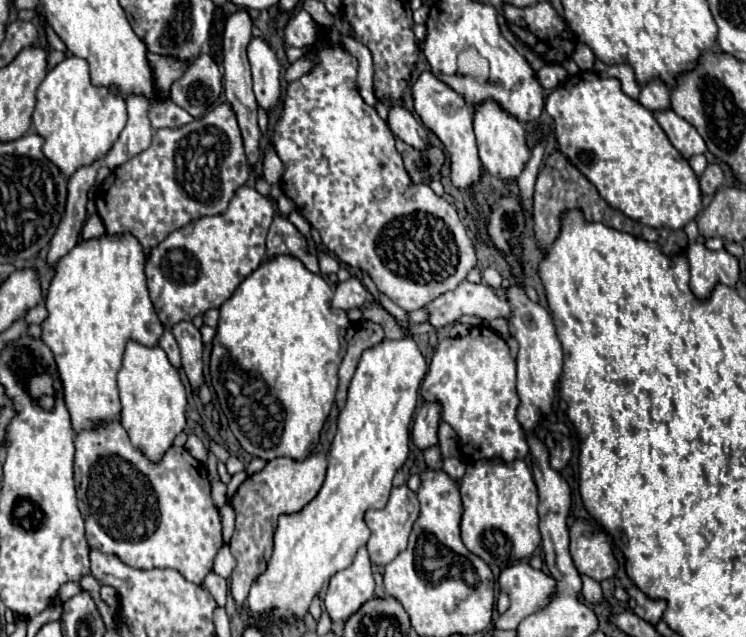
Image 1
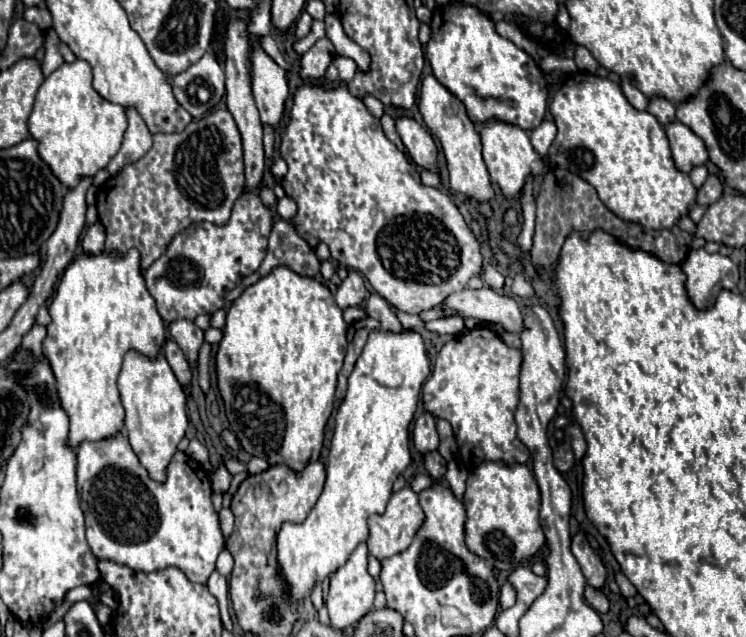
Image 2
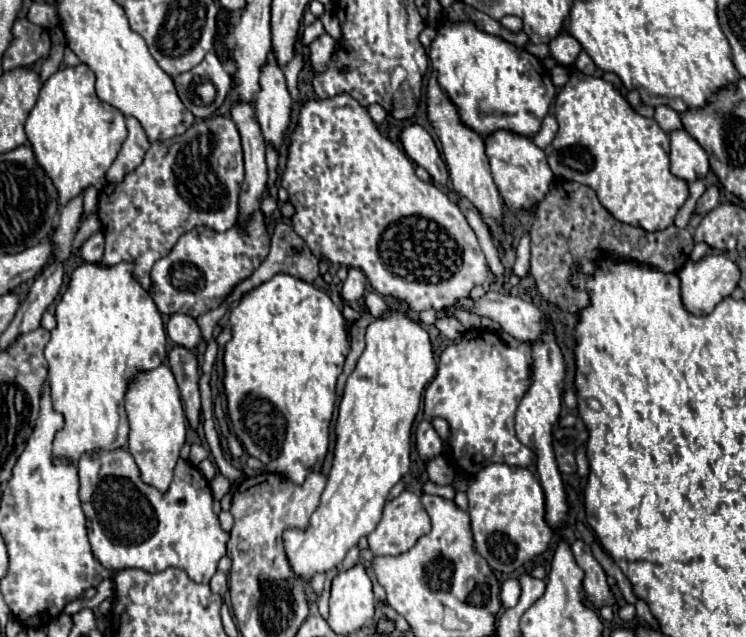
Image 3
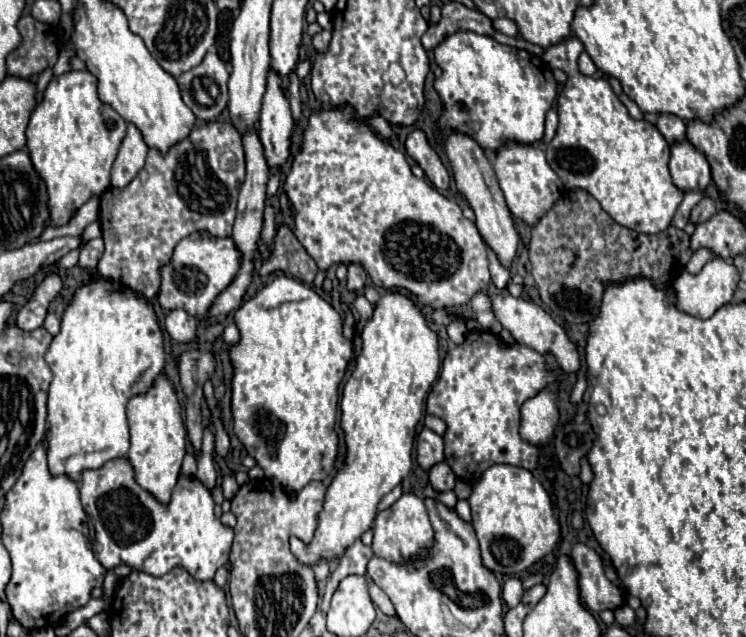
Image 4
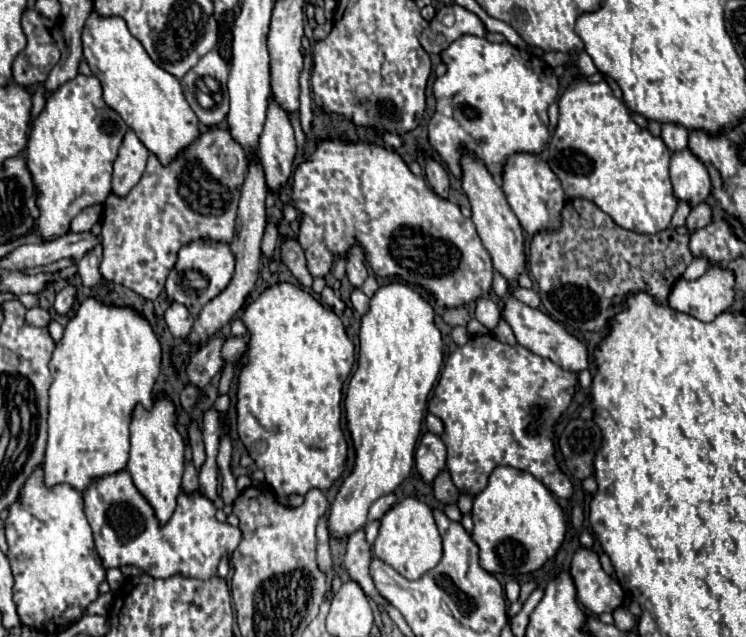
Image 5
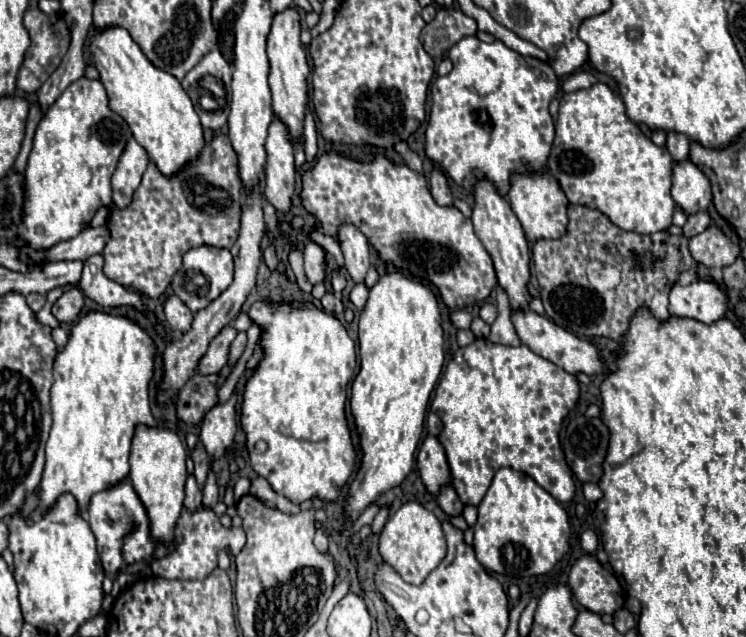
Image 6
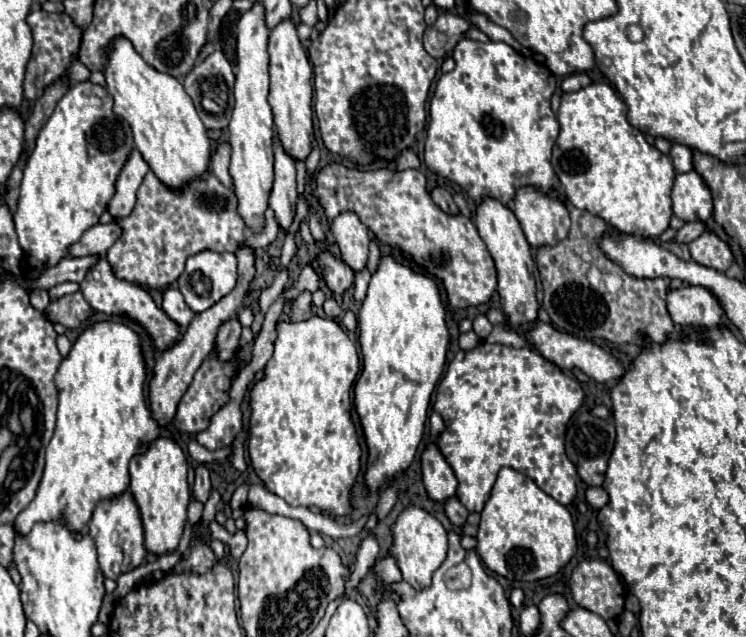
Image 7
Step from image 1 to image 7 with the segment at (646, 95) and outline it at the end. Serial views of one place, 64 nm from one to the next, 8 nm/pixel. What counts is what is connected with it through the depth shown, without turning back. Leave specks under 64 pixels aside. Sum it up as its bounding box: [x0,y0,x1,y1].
[670,144,694,174]

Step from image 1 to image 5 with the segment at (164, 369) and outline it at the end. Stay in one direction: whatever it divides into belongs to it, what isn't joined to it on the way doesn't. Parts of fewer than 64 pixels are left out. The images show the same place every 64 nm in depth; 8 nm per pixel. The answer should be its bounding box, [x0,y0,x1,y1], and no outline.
[128,400,184,524]

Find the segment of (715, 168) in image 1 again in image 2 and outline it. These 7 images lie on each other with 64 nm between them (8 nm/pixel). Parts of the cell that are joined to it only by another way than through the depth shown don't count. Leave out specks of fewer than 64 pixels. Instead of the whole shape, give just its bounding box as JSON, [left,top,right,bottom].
[696,176,722,206]

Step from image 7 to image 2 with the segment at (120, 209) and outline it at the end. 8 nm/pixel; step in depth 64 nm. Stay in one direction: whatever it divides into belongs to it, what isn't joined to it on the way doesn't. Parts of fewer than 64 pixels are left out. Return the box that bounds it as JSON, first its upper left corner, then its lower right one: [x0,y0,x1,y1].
[106,108,152,176]

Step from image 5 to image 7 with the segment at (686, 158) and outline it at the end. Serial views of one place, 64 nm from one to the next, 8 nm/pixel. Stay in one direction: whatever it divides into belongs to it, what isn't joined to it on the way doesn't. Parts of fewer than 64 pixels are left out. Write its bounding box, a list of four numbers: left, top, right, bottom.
[672,170,712,222]

